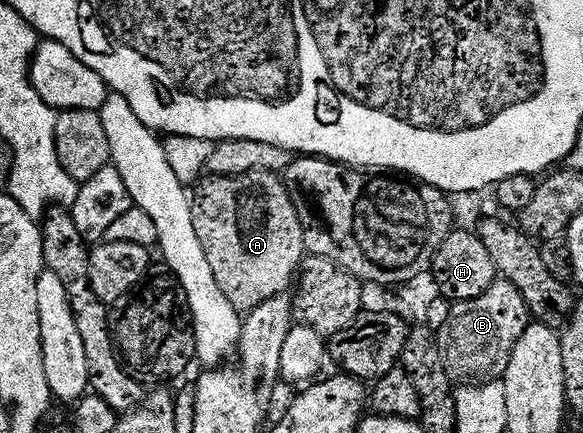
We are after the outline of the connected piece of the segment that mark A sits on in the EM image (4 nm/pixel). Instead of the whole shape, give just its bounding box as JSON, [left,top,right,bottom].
[192,168,306,312]

